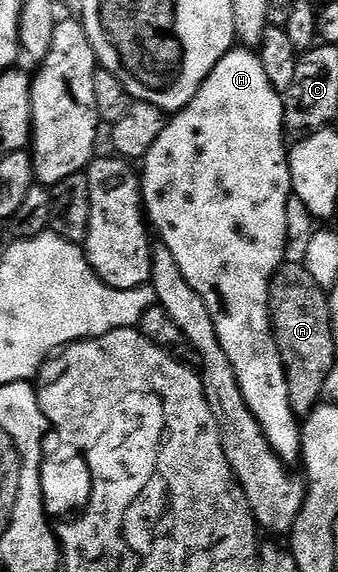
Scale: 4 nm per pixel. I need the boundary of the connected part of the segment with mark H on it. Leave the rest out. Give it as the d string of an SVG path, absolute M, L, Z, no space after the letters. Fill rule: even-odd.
M235 46L224 54L224 58L220 58L220 62L216 62L212 74L208 74L208 78L202 83L196 94L196 98L192 98L192 102L188 102L188 106L184 106L167 119L164 134L160 134L160 138L156 138L156 143L152 145L152 150L148 150L144 161L146 169L143 167L140 175L142 202L157 239L164 246L168 246L168 250L172 250L172 258L176 258L176 266L180 266L180 274L184 274L184 278L188 278L188 286L192 286L192 290L196 290L196 294L200 294L200 298L208 306L208 314L212 314L212 326L216 326L216 338L220 338L220 346L224 346L224 354L228 354L228 362L232 362L232 370L236 374L240 394L244 394L244 402L248 406L248 410L252 410L256 422L260 422L272 450L276 450L278 457L287 466L294 466L302 458L302 425L300 417L292 410L286 371L282 365L282 351L274 340L274 330L270 323L270 283L287 259L286 211L292 195L290 158L285 128L286 106L283 93L276 91L272 82L268 82L268 73L264 70L264 62L260 62L257 51L245 46Z

